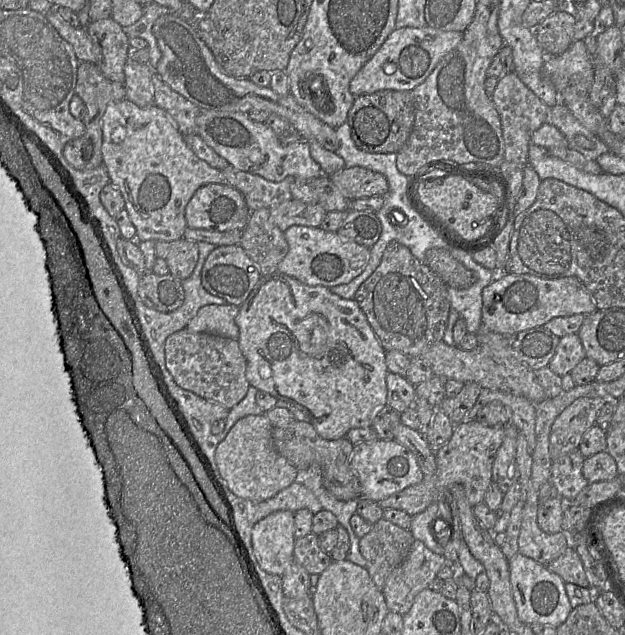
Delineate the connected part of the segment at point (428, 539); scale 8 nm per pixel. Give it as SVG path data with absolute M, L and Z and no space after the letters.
M432 503L423 512L412 516L410 531L416 540L420 540L432 552L443 555L444 548L438 542L437 532L439 527L447 526L448 524L441 519L438 504Z

